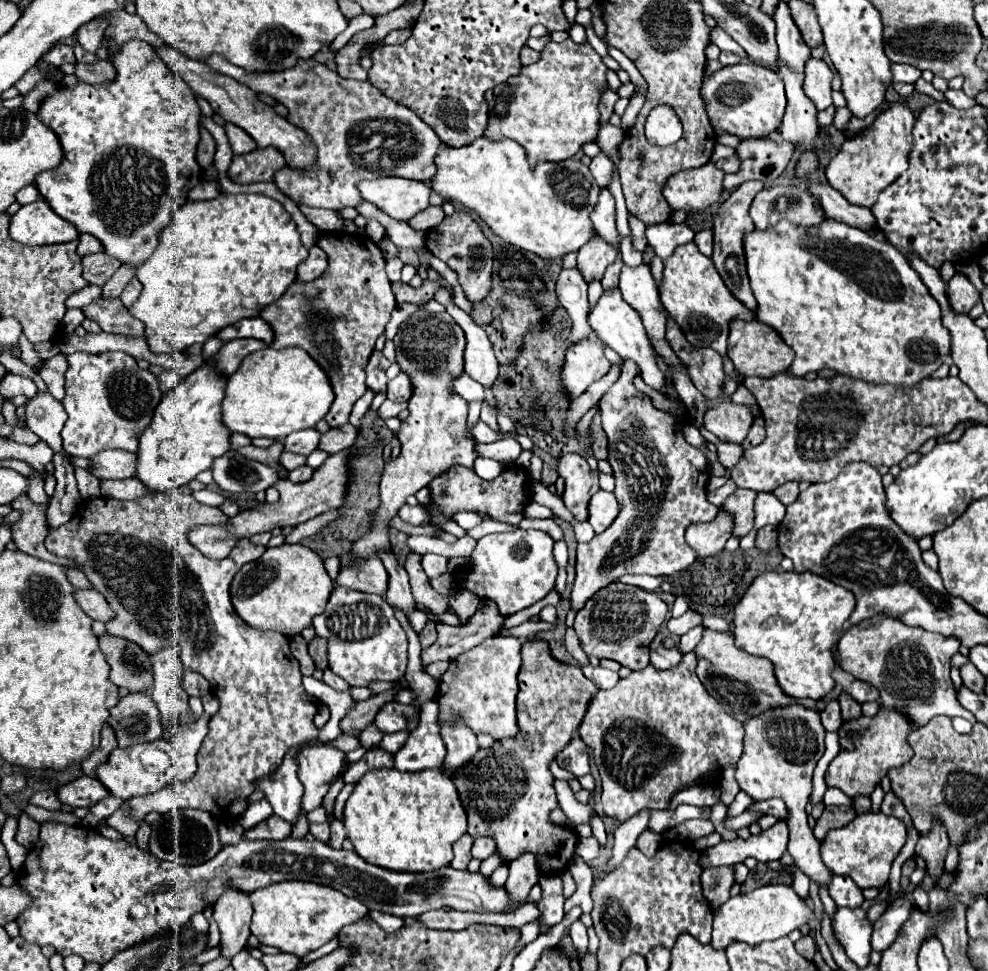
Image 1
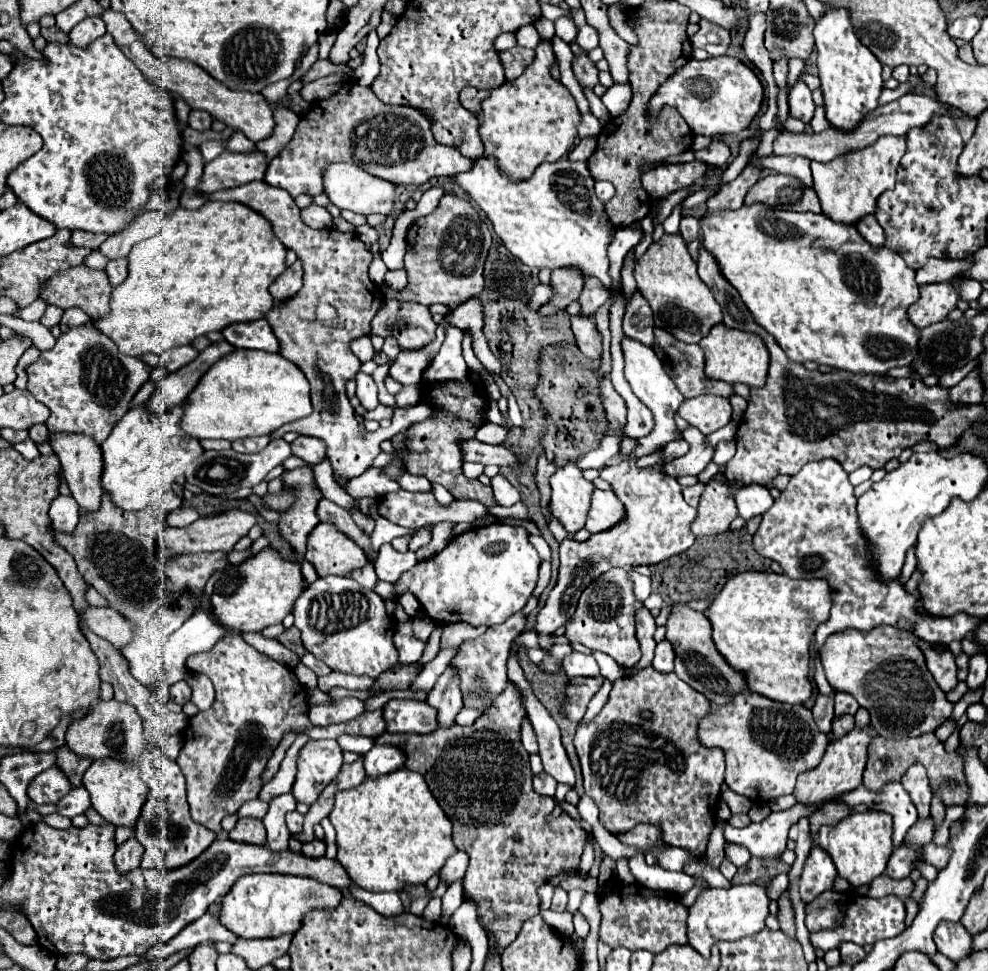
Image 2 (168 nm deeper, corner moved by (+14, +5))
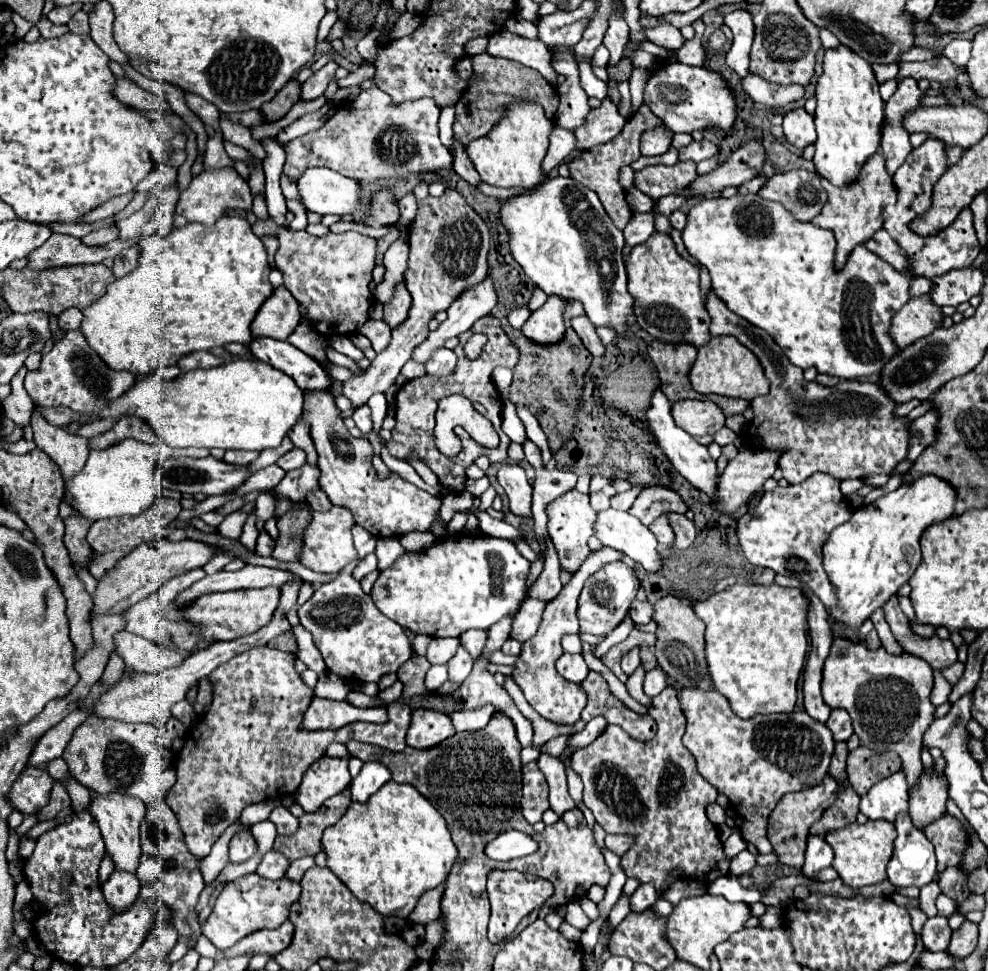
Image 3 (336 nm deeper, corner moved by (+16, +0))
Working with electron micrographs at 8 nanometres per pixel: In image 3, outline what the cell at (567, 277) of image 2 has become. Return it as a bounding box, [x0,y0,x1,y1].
[522,297,566,345]

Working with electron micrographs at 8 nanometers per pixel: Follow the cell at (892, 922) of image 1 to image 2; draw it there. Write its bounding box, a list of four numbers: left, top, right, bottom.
[810,896,906,952]

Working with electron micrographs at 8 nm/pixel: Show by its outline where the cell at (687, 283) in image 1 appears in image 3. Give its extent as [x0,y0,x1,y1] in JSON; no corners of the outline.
[626,233,710,347]

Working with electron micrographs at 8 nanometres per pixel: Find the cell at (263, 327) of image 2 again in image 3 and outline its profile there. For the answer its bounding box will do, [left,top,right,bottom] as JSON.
[248,339,332,393]

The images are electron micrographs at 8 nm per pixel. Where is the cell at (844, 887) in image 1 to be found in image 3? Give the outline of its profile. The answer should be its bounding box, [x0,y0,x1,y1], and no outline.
[804,835,832,875]

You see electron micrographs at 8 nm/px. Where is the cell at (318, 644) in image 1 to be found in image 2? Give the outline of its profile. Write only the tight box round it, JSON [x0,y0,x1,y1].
[278,626,304,658]

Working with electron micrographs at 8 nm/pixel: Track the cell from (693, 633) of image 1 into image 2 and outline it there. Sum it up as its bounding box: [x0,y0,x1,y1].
[652,640,674,672]

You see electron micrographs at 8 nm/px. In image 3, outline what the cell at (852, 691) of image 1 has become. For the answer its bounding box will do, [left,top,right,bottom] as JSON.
[826,709,852,741]

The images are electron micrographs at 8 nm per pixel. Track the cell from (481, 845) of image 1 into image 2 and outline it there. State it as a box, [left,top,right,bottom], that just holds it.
[440,850,468,884]

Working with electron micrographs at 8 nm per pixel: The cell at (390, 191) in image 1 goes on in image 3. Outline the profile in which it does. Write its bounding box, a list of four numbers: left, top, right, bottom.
[296,167,366,215]

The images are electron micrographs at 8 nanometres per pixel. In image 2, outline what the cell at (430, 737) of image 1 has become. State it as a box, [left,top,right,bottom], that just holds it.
[364,744,406,778]

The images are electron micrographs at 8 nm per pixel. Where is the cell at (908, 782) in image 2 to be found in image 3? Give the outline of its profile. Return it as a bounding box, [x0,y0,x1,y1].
[822,639,934,787]

